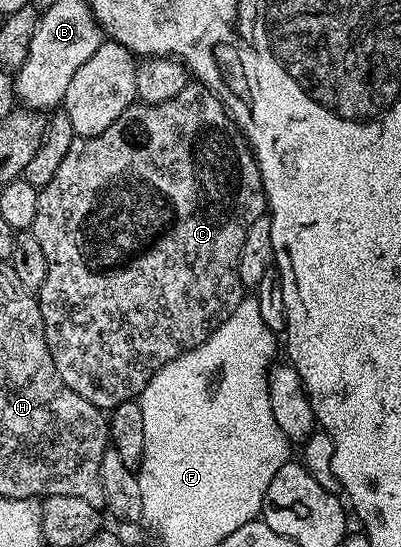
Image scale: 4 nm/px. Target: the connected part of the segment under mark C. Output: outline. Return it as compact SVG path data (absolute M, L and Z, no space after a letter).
M189 81L177 96L170 97L169 100L161 103L137 101L124 110L122 117L118 117L118 121L114 121L114 125L110 125L110 129L106 129L94 137L76 138L66 152L66 158L62 161L62 166L58 168L58 173L54 173L53 179L46 186L39 188L39 193L38 213L34 213L34 221L30 230L34 233L34 237L38 237L38 245L42 245L42 253L46 253L46 265L48 266L46 281L42 281L38 292L46 345L50 349L50 357L54 357L54 365L56 366L58 377L62 377L62 381L66 381L66 385L70 385L70 389L74 389L74 393L78 393L78 397L86 397L86 401L90 401L90 405L101 409L111 409L135 400L140 392L143 391L144 386L152 380L154 373L158 369L162 369L167 363L177 359L179 355L184 355L187 351L192 351L195 347L207 341L227 321L230 313L240 303L240 300L245 298L246 289L242 286L238 277L238 257L242 253L242 241L246 241L246 229L250 229L250 225L254 225L254 221L265 214L264 186L262 185L260 170L256 164L255 157L252 155L252 149L249 147L247 139L244 138L239 126L234 122L229 108L221 103L220 98L209 91L205 84L199 81Z

